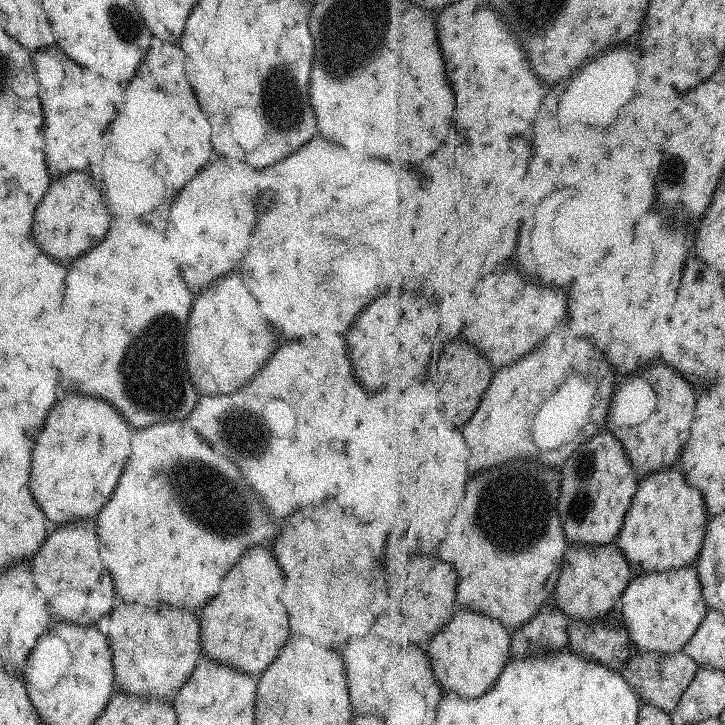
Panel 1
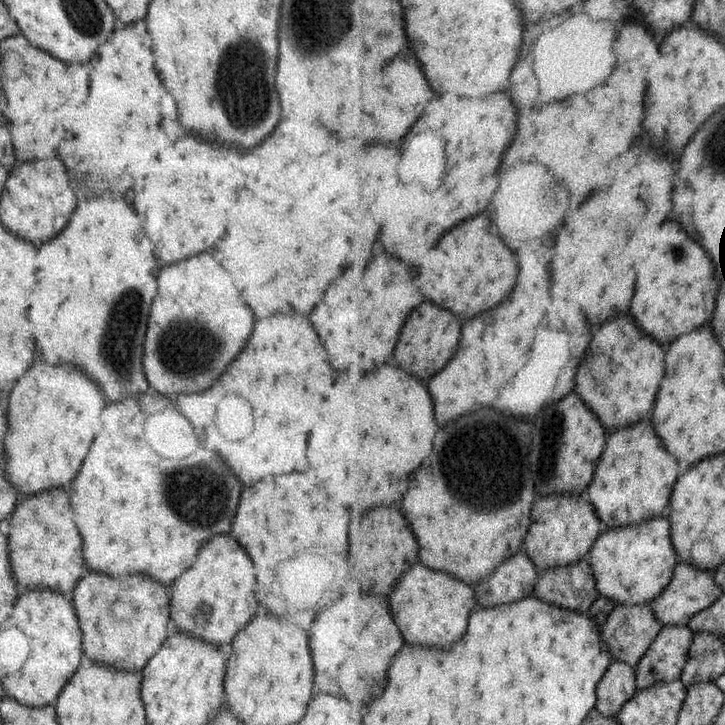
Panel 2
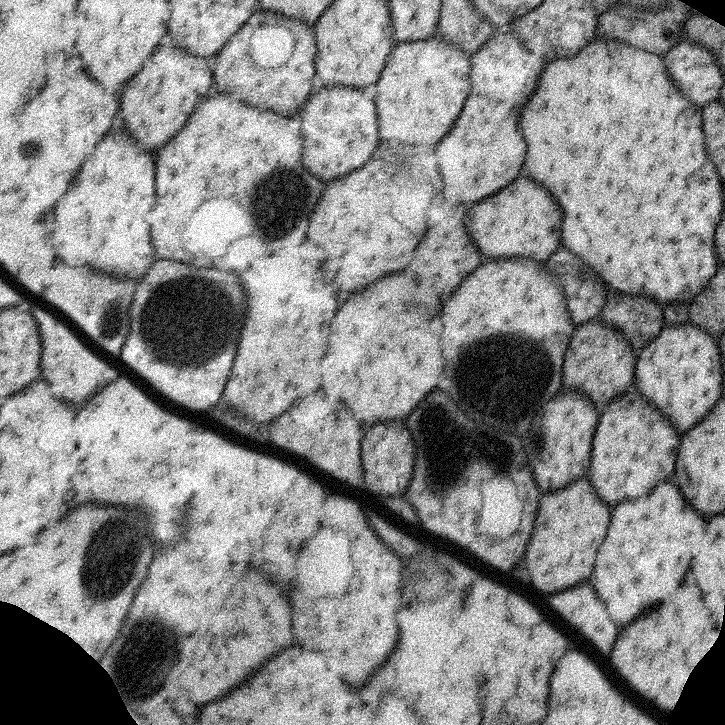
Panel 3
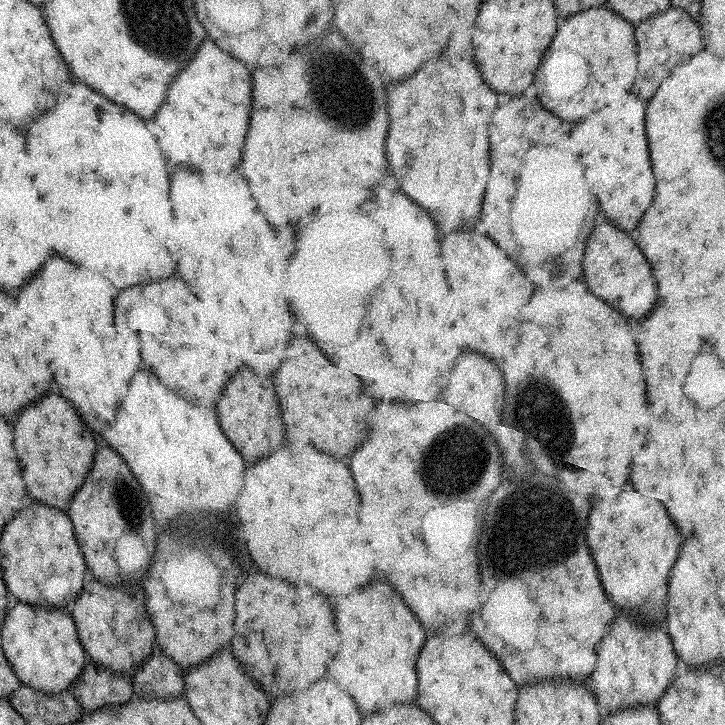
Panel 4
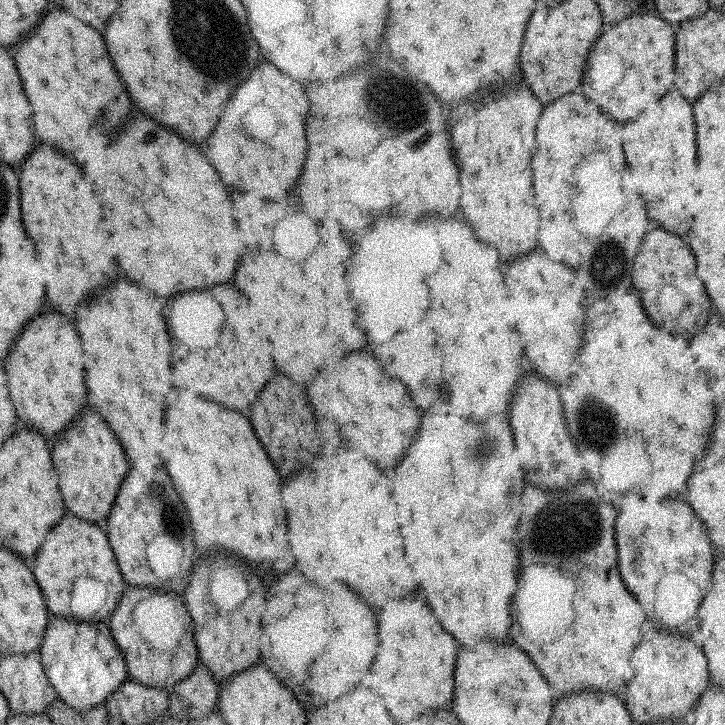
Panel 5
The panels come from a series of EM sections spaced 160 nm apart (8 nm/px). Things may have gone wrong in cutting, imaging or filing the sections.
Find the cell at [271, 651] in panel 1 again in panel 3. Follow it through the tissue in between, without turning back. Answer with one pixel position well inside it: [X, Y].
[337, 123]

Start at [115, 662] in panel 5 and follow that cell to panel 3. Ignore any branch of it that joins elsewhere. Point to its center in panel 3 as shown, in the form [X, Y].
[680, 372]

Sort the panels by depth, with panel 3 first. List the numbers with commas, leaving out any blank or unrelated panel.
3, 2, 1, 4, 5

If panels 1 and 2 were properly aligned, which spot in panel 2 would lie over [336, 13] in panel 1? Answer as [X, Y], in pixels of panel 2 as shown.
[299, 10]

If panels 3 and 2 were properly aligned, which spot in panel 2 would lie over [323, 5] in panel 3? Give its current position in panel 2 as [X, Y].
[145, 672]

